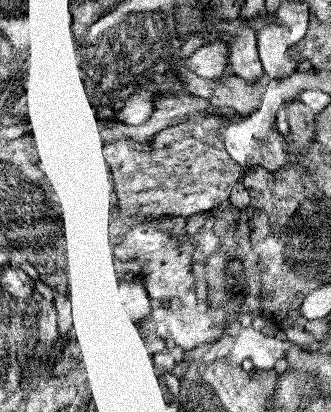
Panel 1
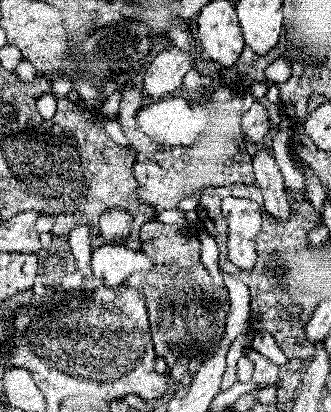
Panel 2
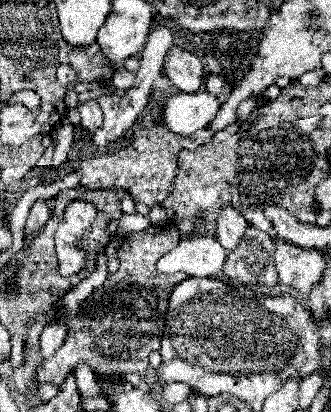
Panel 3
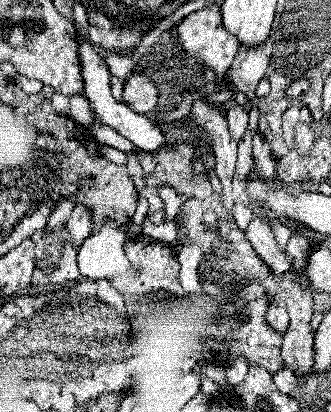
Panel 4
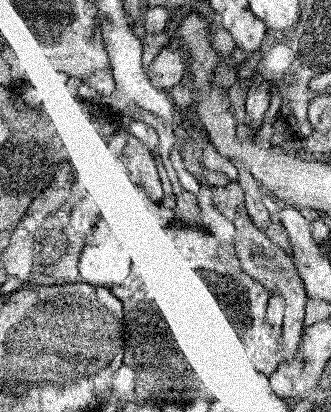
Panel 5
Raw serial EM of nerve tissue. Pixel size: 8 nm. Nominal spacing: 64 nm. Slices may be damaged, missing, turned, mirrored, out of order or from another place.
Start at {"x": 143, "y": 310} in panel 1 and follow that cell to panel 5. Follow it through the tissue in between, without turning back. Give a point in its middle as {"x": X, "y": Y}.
{"x": 108, "y": 261}

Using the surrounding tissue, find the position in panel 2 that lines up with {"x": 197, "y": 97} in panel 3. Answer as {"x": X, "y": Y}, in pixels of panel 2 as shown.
{"x": 151, "y": 104}

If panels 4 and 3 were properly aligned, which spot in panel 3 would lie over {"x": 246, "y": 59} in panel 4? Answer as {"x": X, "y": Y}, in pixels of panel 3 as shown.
{"x": 86, "y": 50}

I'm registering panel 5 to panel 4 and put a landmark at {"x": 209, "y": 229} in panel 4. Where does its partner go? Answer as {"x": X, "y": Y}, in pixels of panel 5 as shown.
{"x": 238, "y": 211}

